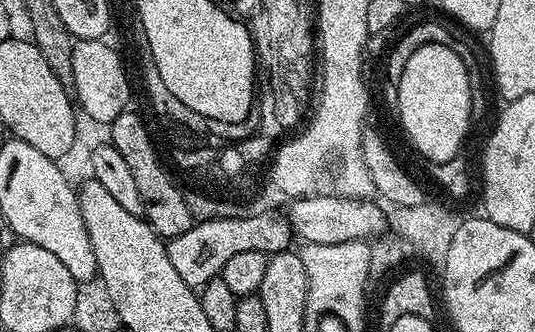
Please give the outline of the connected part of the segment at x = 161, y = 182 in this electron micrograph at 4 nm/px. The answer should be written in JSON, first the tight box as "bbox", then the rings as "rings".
{"bbox":[109,112,196,240],"rings":[[[124,112],[121,116],[117,116],[117,120],[110,123],[109,142],[117,148],[117,152],[121,152],[125,164],[129,164],[129,172],[133,172],[133,180],[137,180],[137,192],[141,192],[141,200],[145,200],[147,221],[151,223],[151,227],[157,231],[160,238],[170,240],[189,232],[196,220],[190,214],[189,206],[185,202],[184,187],[179,187],[171,179],[170,172],[163,167],[164,159],[161,154],[152,154],[151,142],[148,141],[152,131],[143,123],[141,115],[131,113]]]}

